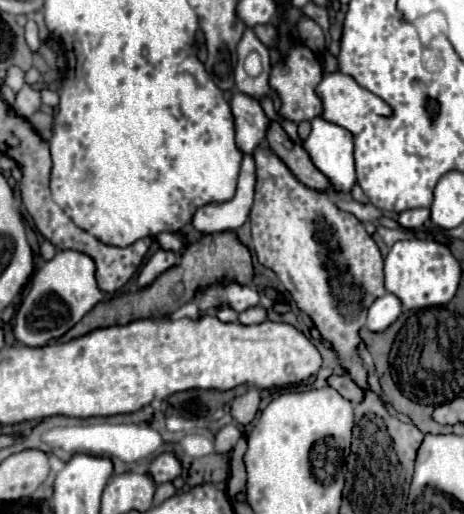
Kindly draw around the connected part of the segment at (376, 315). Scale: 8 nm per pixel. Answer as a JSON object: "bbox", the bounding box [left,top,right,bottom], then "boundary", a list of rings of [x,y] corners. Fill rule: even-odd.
{"bbox":[367,294,401,332],"boundary":[[[385,294],[371,304],[367,316],[367,328],[373,332],[383,332],[397,320],[399,314],[401,314],[399,298],[395,294]]]}

